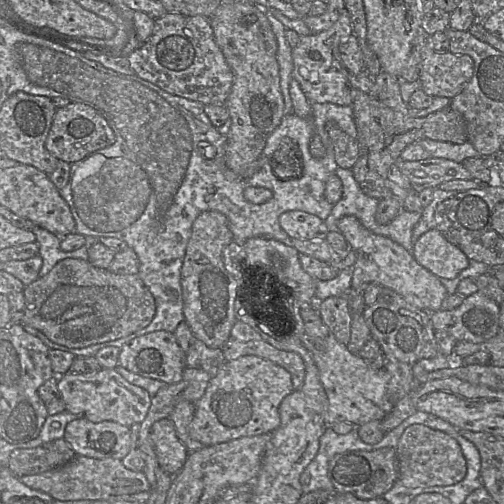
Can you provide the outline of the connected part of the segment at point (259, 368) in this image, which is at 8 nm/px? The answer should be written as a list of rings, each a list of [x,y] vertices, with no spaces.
[[[246,355],[225,362],[195,403],[190,437],[206,447],[247,436],[272,434],[280,424],[279,404],[293,390],[288,371],[269,360]]]

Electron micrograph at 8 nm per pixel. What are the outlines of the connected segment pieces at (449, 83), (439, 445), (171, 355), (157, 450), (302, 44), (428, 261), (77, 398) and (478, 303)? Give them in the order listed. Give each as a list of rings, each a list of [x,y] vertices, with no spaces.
[[[423,29],[413,41],[413,49],[419,52],[422,60],[418,80],[420,88],[431,97],[453,98],[473,76],[474,61],[469,55],[435,51],[431,36]]]
[[[422,424],[409,425],[394,449],[398,460],[398,481],[406,488],[450,486],[466,475],[466,460],[458,442],[442,431]]]
[[[155,331],[135,337],[119,349],[118,365],[140,376],[176,384],[185,368],[173,333]]]
[[[165,418],[153,423],[149,439],[160,468],[168,475],[175,476],[189,453],[177,438],[172,422]]]
[[[344,9],[329,29],[301,36],[298,44],[292,48],[293,79],[299,83],[311,104],[334,103],[340,106],[351,106],[349,73],[341,62],[338,48],[340,43],[352,34],[352,31],[349,12]]]
[[[437,230],[421,235],[413,245],[416,262],[439,279],[453,279],[469,265],[469,259]]]
[[[114,368],[96,373],[66,373],[59,376],[57,388],[66,411],[93,423],[111,421],[130,428],[144,420],[151,403],[151,397],[143,388],[126,381]]]
[[[482,292],[465,297],[462,303],[452,310],[438,310],[430,314],[434,331],[443,331],[453,336],[456,341],[468,341],[474,344],[486,342],[500,332],[499,305]]]

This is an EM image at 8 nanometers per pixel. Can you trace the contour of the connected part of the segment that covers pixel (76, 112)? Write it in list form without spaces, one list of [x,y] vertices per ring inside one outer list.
[[[70,102],[56,109],[45,148],[58,160],[73,164],[100,149],[111,146],[115,142],[115,137],[107,121],[93,107],[84,103]]]

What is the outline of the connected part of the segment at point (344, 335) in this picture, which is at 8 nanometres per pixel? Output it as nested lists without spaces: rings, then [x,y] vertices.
[[[331,296],[317,302],[317,310],[322,322],[335,339],[347,345],[352,321],[347,296]]]

